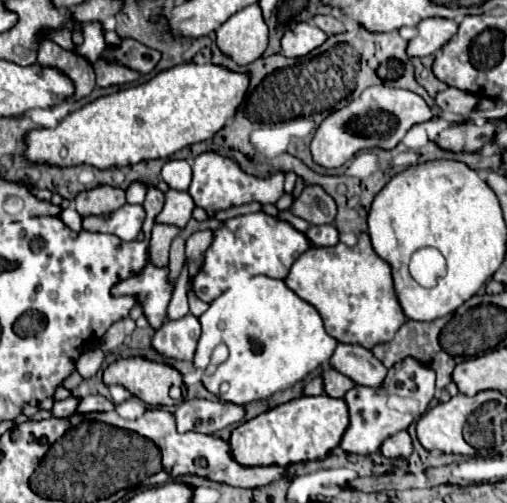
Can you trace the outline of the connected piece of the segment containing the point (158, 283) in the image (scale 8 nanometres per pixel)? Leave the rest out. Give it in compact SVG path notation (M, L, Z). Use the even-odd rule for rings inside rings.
M147 259L147 265L137 275L113 285L113 295L133 295L153 329L159 329L169 321L167 305L173 295L173 281L167 267L155 267Z

